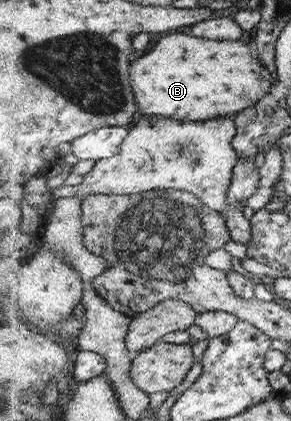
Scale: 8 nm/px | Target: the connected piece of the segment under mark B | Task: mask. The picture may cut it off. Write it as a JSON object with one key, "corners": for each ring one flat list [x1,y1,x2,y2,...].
{"corners":[[174,32,160,39,150,55,134,61,131,78,140,114,174,117,182,121,208,121,254,107,256,101,270,89,270,83,264,79,262,71,264,67,252,55,248,43,198,39,183,32]]}

